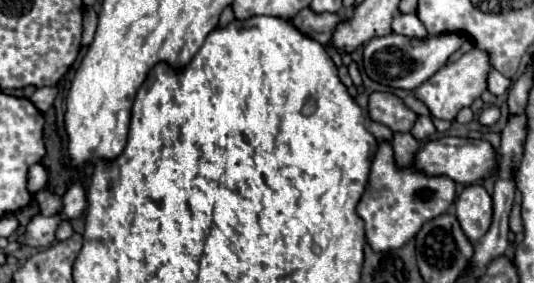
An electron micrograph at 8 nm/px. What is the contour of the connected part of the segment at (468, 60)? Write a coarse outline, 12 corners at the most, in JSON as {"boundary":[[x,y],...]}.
{"boundary":[[487,54],[445,64],[413,94],[453,120],[487,90]]}

